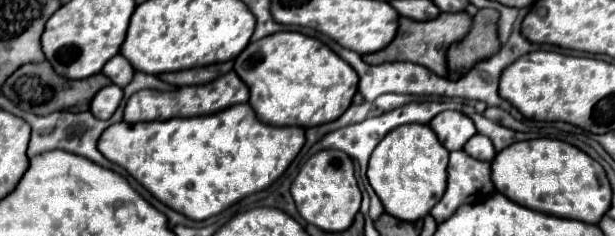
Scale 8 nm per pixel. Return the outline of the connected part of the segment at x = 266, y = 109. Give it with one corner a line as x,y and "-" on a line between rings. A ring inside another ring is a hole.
279,31
249,43
235,59
235,73
251,91
249,105
267,125
313,127
337,119
357,93
359,75
319,39
299,31

